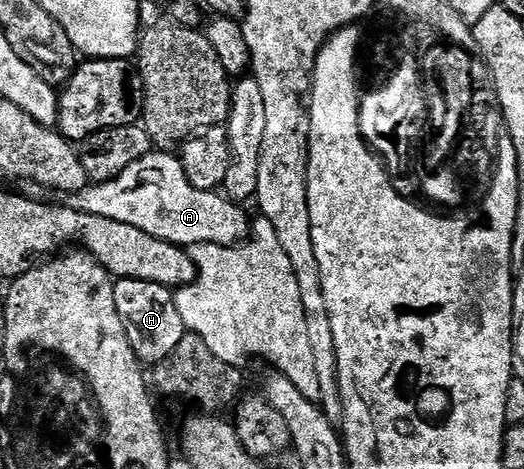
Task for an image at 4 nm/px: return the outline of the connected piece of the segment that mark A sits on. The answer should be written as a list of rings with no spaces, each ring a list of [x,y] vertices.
[[[157,149],[128,165],[120,177],[85,187],[73,196],[72,206],[96,217],[112,217],[112,221],[136,225],[136,229],[144,229],[144,233],[152,237],[187,249],[199,247],[201,243],[233,247],[243,242],[252,231],[251,216],[246,216],[239,204],[231,203],[218,191],[196,189],[184,173],[181,158]]]

